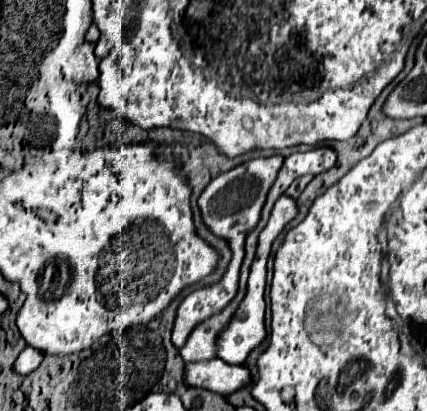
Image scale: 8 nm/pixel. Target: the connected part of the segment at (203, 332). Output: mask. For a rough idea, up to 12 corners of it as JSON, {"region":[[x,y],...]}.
{"region":[[239,304],[207,318],[179,350],[187,364],[215,358],[219,332]]}

